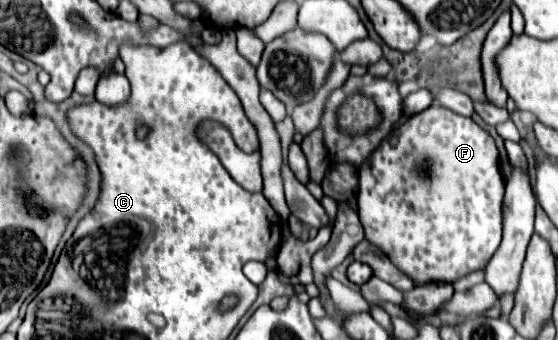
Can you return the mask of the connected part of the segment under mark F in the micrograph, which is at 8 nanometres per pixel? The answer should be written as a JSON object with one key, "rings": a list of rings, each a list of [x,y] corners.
{"rings":[[[432,104],[430,108],[426,108],[424,112],[418,112],[414,116],[410,116],[406,122],[402,122],[400,126],[396,126],[390,136],[386,136],[386,140],[382,140],[382,144],[372,152],[370,160],[366,160],[366,164],[362,164],[362,168],[358,170],[360,176],[360,188],[358,188],[358,216],[360,222],[364,226],[364,236],[370,244],[374,244],[376,248],[380,248],[390,260],[392,264],[396,264],[396,268],[400,272],[404,272],[406,276],[412,276],[414,284],[422,286],[422,284],[430,284],[430,282],[456,282],[458,278],[474,272],[474,270],[482,270],[488,260],[492,258],[492,254],[496,252],[496,248],[500,246],[502,240],[502,198],[504,198],[504,176],[500,172],[500,164],[498,164],[498,148],[494,144],[494,138],[484,132],[472,118],[464,118],[460,114],[454,114],[438,104]]]}

